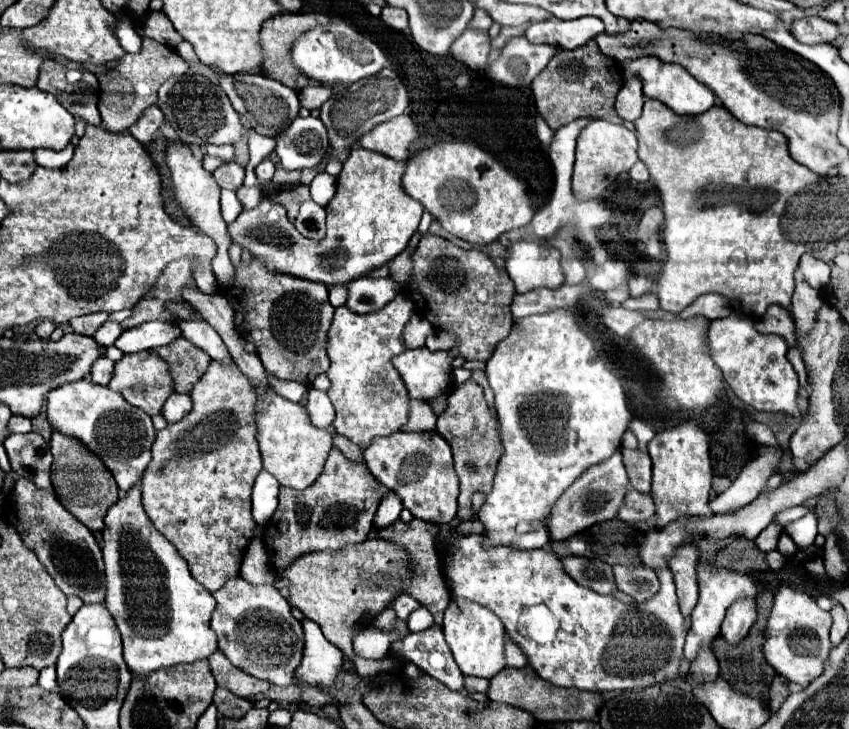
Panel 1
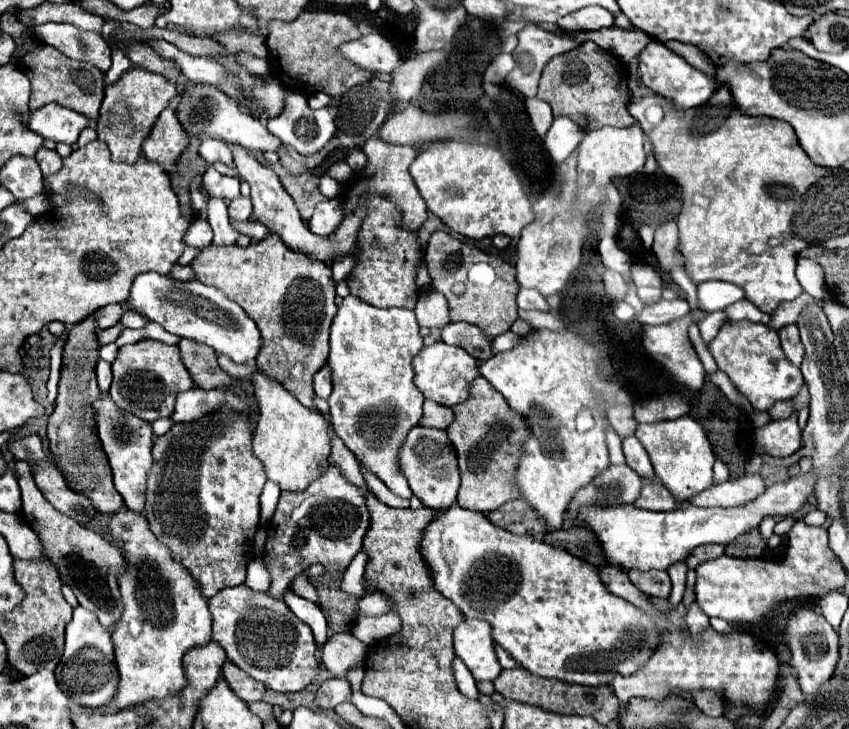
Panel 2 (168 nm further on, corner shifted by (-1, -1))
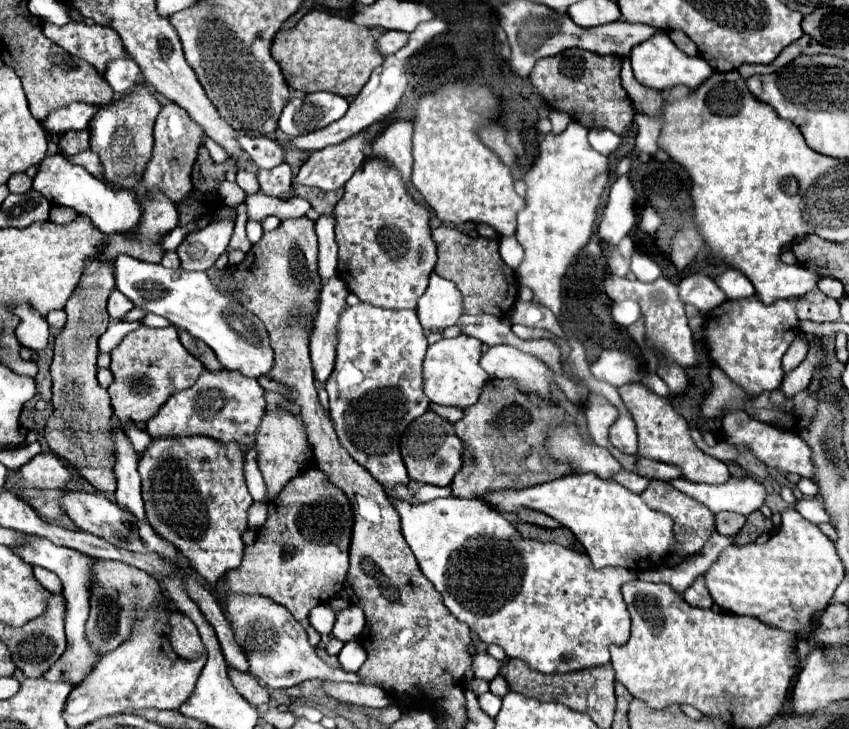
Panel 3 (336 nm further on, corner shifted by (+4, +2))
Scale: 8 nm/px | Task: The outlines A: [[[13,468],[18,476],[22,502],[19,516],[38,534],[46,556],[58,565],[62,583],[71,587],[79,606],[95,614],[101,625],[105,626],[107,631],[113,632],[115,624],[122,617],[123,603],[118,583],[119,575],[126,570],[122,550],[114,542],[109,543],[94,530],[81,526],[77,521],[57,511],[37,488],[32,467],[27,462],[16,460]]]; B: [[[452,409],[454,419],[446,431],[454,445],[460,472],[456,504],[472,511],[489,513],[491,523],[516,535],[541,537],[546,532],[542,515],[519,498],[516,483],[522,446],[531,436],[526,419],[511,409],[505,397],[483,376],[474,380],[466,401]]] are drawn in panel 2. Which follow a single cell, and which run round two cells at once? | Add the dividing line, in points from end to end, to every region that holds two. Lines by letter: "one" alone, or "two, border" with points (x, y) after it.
A: one
B: two, border (518, 498), (504, 502), (489, 513)

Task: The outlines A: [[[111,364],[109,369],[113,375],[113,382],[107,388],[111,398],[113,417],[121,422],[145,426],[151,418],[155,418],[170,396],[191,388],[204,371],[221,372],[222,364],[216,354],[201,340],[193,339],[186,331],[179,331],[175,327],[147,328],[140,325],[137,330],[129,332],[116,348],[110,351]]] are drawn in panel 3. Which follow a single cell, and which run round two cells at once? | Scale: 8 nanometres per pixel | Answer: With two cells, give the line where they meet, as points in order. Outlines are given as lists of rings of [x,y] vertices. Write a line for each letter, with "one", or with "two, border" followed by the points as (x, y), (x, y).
A: two, border (179, 331), (178, 339), (181, 345), (202, 364), (205, 370)

